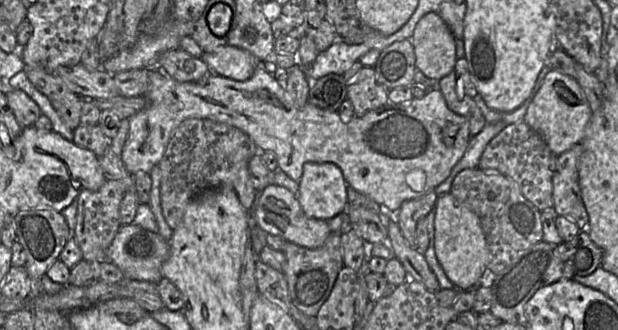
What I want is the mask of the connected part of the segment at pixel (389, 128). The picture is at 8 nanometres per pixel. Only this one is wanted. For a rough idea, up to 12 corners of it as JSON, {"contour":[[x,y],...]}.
{"contour":[[149,70],[121,160],[159,164],[189,118],[242,130],[298,182],[330,162],[395,215],[472,137],[439,88],[342,118],[244,81]]}

